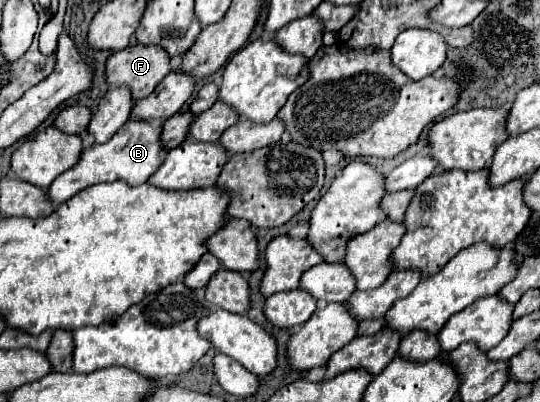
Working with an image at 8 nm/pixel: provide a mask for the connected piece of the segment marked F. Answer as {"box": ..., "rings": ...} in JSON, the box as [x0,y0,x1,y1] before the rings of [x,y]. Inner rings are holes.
{"box":[106,45,170,99],"rings":[[[128,45],[110,55],[106,81],[110,87],[126,85],[134,99],[144,99],[170,71],[170,55],[164,49],[156,45]]]}

